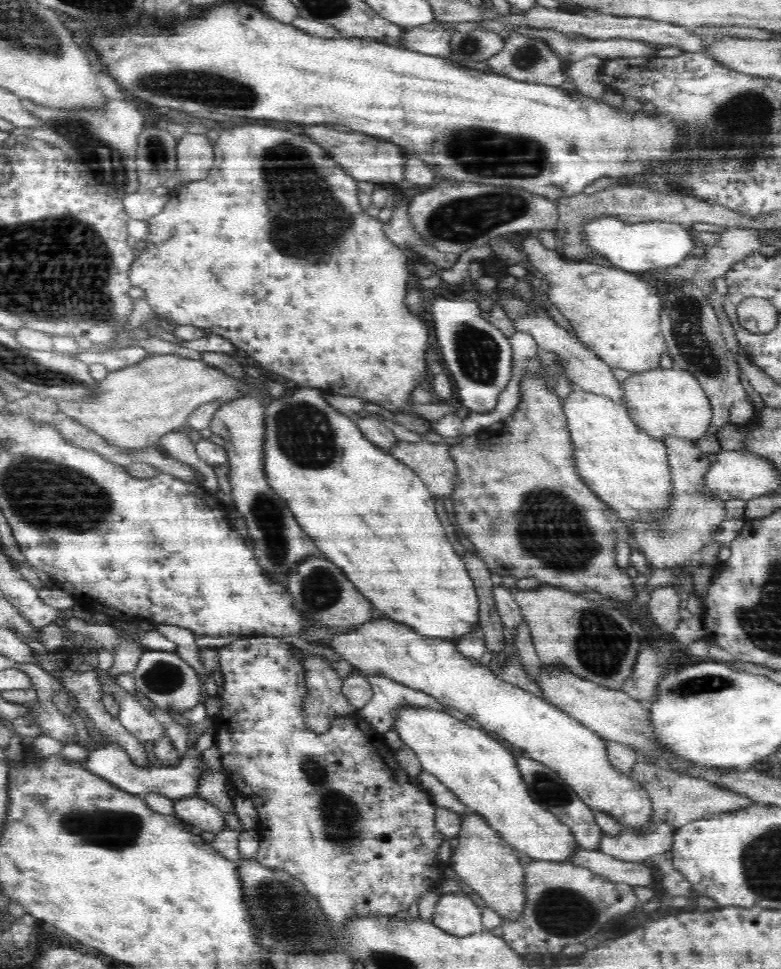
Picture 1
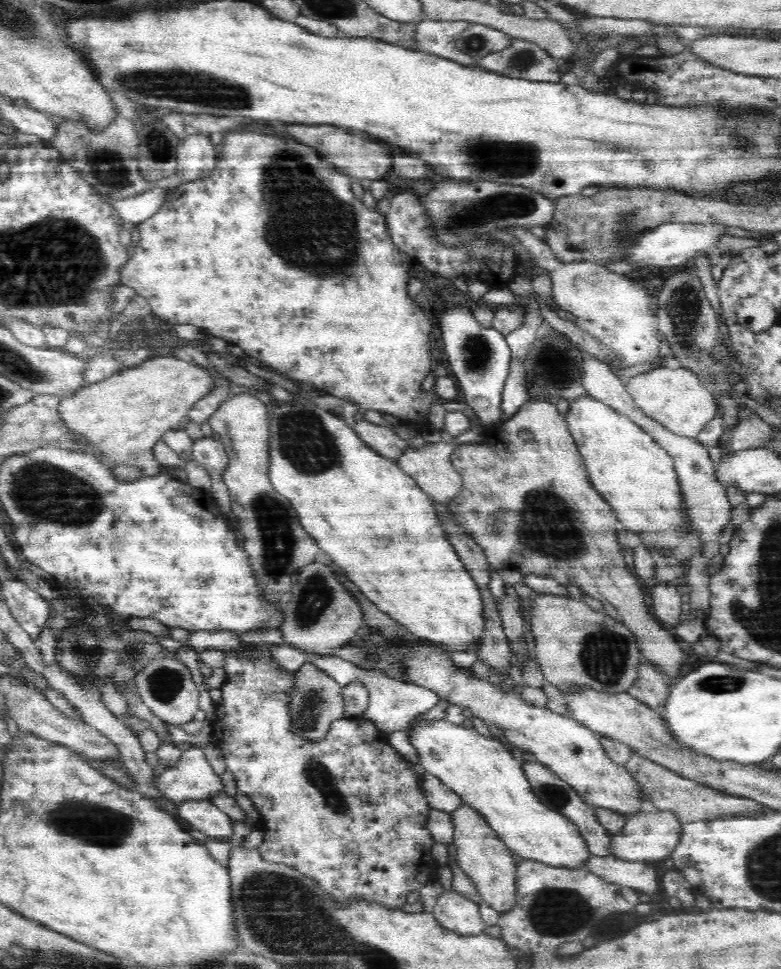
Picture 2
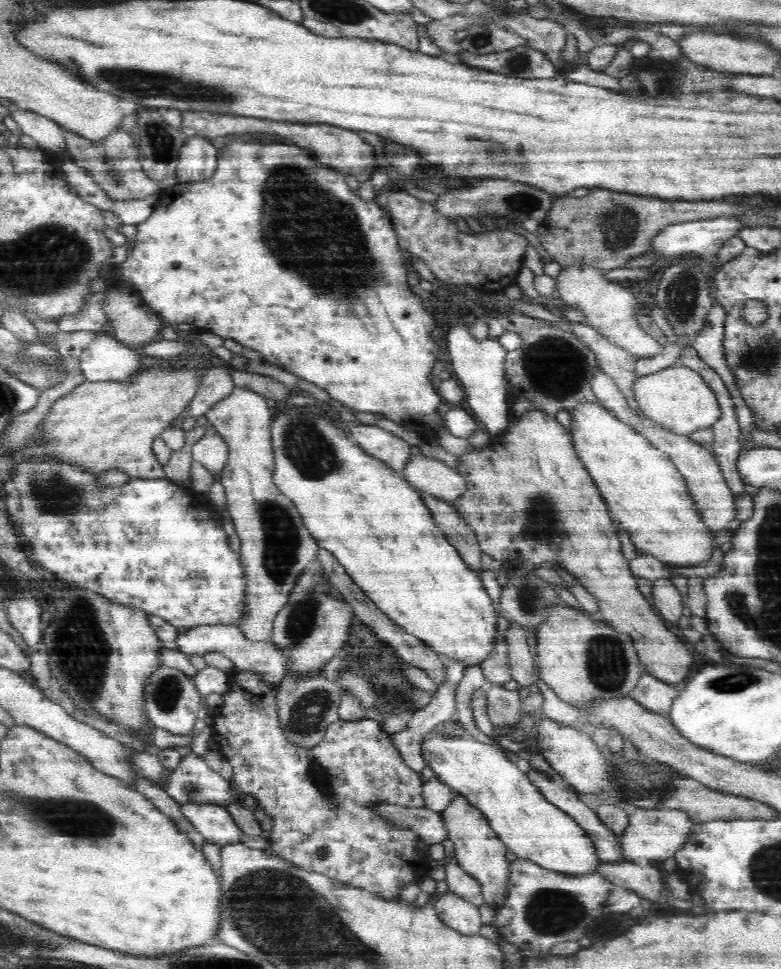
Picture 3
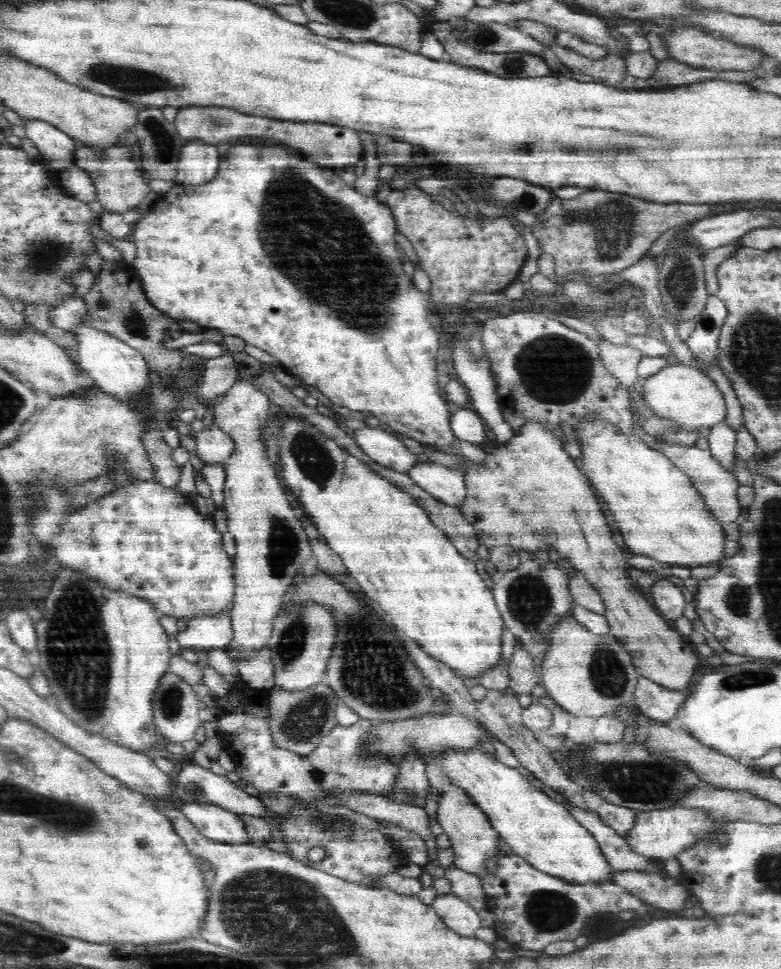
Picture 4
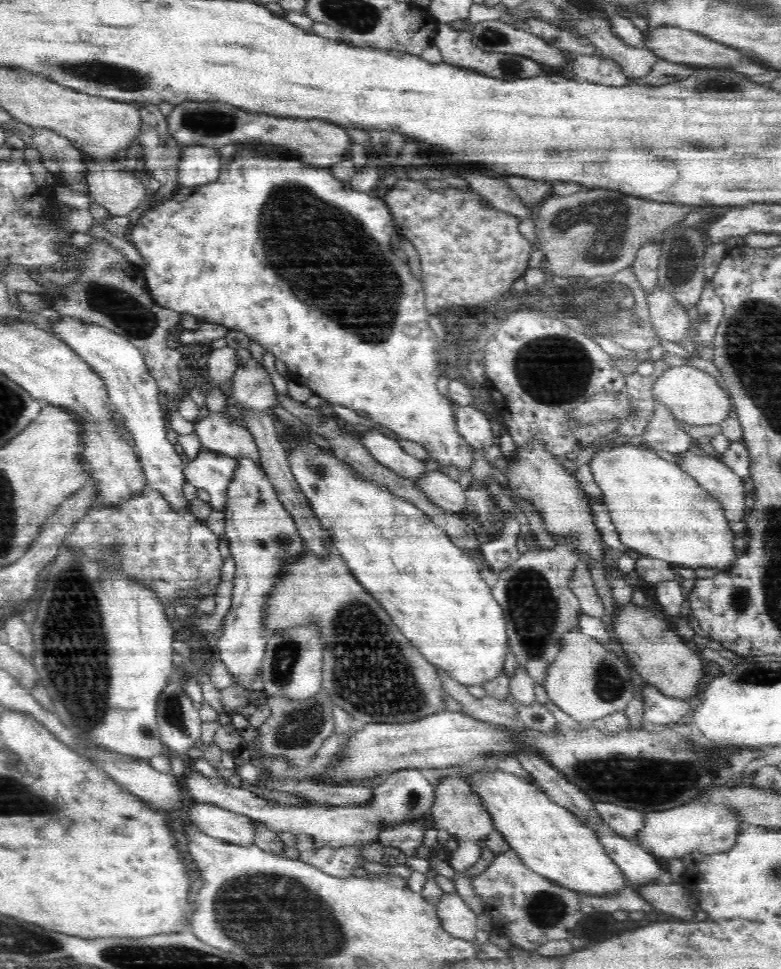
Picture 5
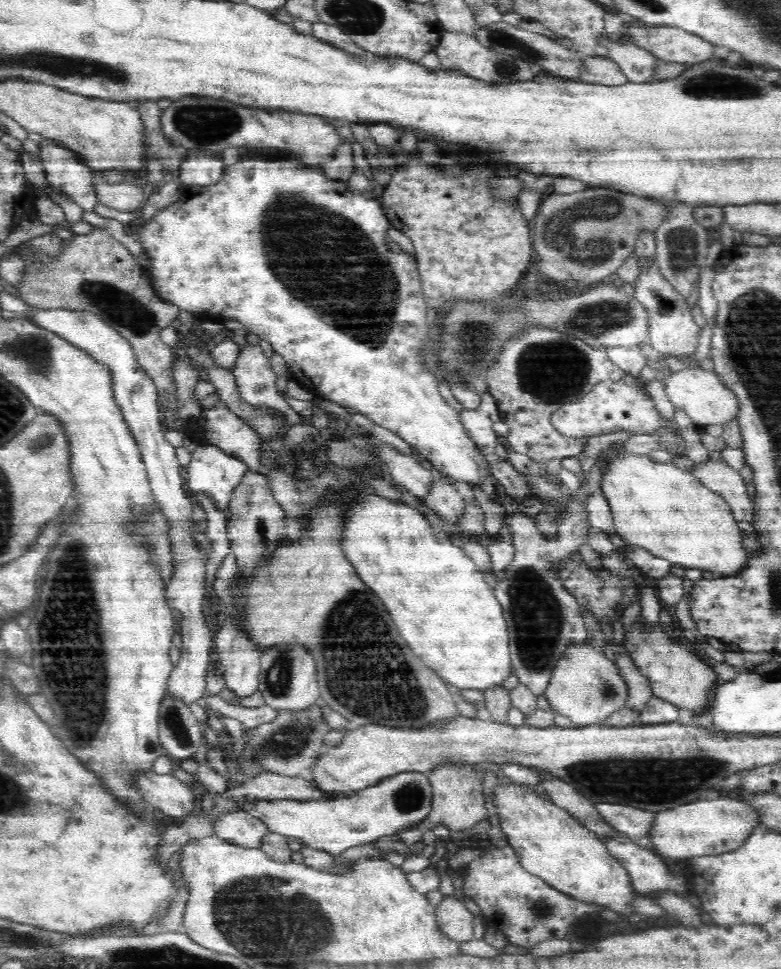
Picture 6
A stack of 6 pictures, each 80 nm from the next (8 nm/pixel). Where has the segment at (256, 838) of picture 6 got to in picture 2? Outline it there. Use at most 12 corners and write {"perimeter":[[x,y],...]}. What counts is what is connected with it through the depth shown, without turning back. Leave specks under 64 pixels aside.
{"perimeter":[[186,801],[179,815],[209,839],[236,841],[230,816],[212,802]]}

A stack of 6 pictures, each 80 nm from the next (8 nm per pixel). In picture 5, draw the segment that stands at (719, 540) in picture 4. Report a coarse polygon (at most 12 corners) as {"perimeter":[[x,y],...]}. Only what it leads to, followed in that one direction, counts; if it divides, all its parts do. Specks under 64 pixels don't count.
{"perimeter":[[628,442],[589,466],[626,548],[738,563],[723,504]]}

